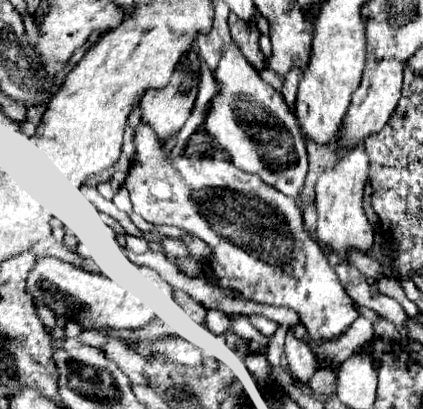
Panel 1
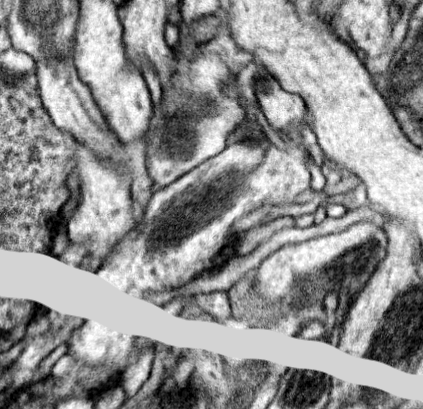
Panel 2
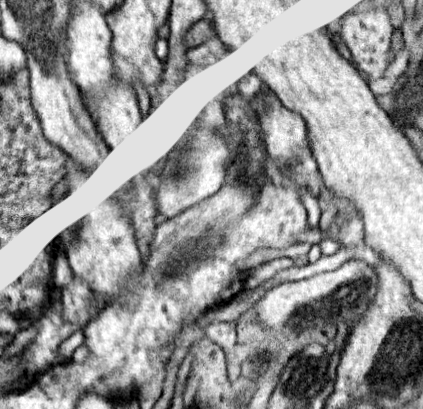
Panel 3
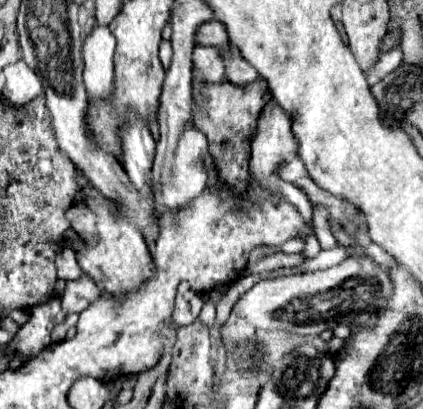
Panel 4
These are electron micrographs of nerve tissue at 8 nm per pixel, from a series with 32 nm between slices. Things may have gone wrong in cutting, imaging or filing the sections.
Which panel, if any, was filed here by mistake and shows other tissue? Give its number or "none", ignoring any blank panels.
none

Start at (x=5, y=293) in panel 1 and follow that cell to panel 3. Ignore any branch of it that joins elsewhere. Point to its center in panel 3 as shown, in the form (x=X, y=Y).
(x=381, y=357)

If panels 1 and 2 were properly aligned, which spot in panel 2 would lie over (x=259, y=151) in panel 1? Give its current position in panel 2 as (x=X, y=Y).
(x=201, y=138)

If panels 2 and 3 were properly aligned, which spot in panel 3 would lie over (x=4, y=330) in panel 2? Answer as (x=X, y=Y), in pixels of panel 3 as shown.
(x=19, y=310)

